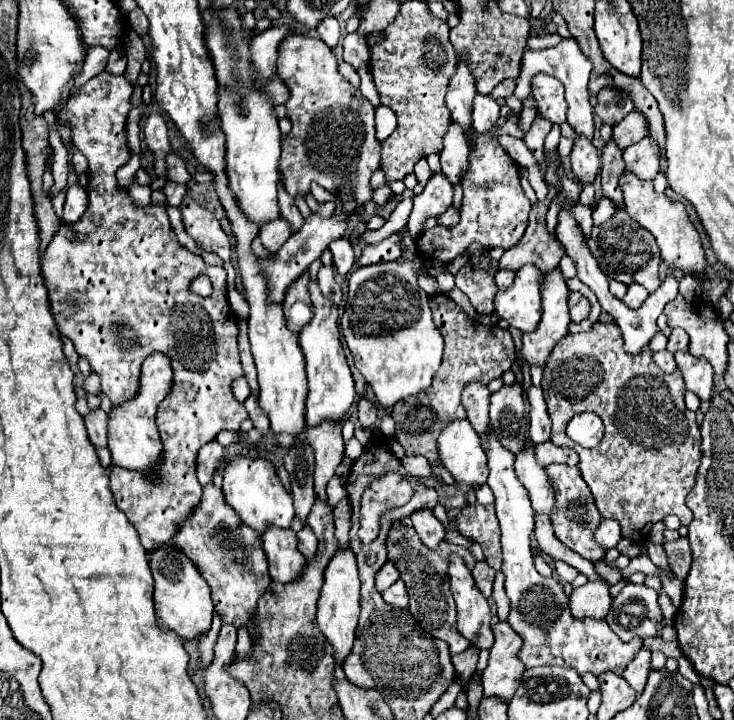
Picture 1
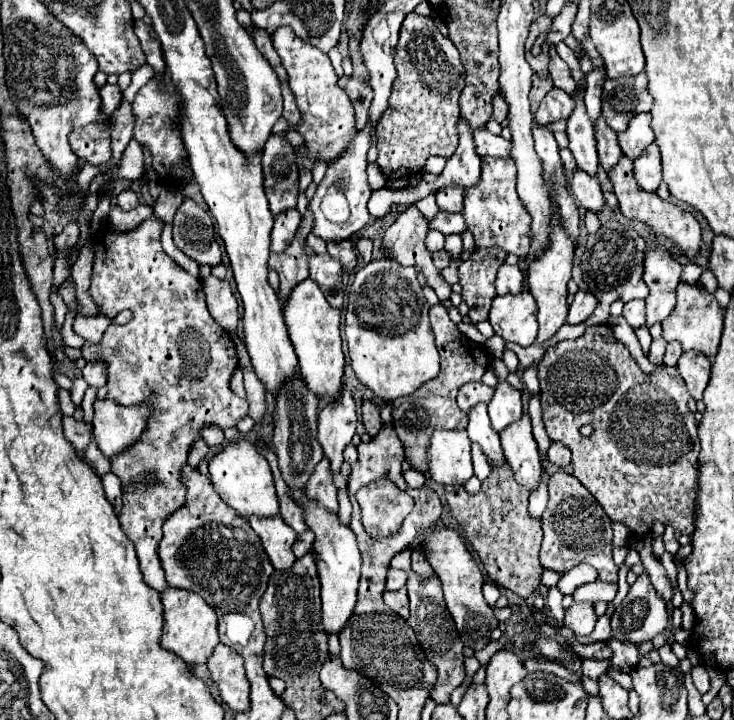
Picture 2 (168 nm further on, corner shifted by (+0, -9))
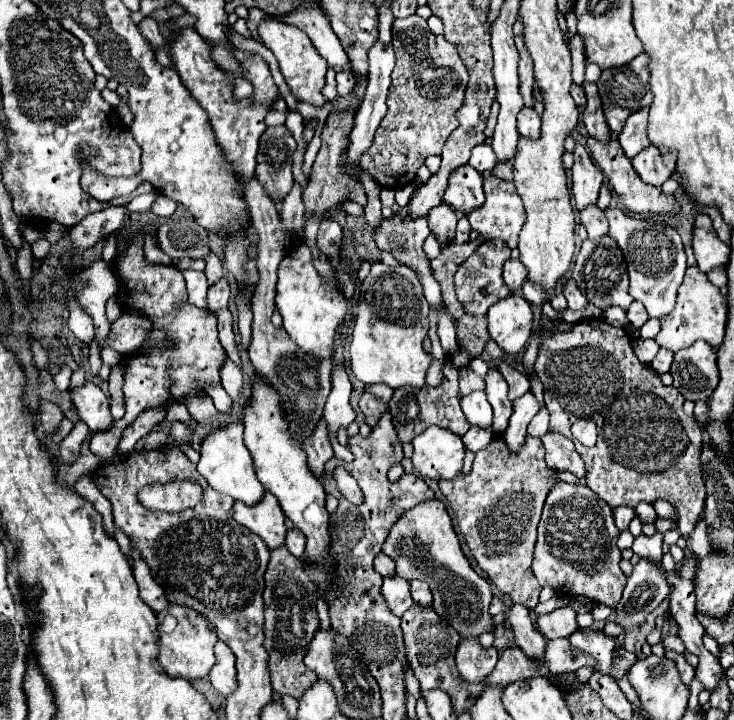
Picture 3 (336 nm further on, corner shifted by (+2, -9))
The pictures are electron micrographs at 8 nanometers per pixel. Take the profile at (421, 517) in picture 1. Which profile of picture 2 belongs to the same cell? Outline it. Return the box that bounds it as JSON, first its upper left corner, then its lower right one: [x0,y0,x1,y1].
[411,548,433,578]

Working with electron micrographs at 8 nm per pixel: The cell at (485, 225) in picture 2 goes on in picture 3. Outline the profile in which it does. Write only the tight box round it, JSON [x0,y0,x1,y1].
[467,172,525,248]

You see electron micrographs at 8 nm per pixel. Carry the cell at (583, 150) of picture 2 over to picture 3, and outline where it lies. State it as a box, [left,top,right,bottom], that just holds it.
[571,144,603,210]

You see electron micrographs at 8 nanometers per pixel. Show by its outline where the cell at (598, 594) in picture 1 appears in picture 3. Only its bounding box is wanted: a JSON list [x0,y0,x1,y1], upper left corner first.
[537,606,579,640]

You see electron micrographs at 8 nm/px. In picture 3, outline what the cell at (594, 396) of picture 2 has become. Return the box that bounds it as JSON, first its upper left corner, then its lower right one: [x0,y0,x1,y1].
[535,318,705,536]

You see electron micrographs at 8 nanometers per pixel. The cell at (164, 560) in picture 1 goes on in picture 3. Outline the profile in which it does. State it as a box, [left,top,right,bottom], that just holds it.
[159,604,217,680]

